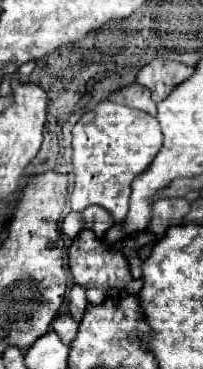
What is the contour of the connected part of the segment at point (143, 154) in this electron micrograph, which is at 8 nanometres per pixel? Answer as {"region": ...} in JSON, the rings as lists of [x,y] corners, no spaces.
{"region":[[[114,101],[98,103],[72,129],[74,141],[74,191],[70,197],[72,211],[84,211],[90,205],[104,207],[116,223],[124,221],[130,201],[130,185],[134,177],[144,173],[162,147],[162,131],[158,119]]]}

